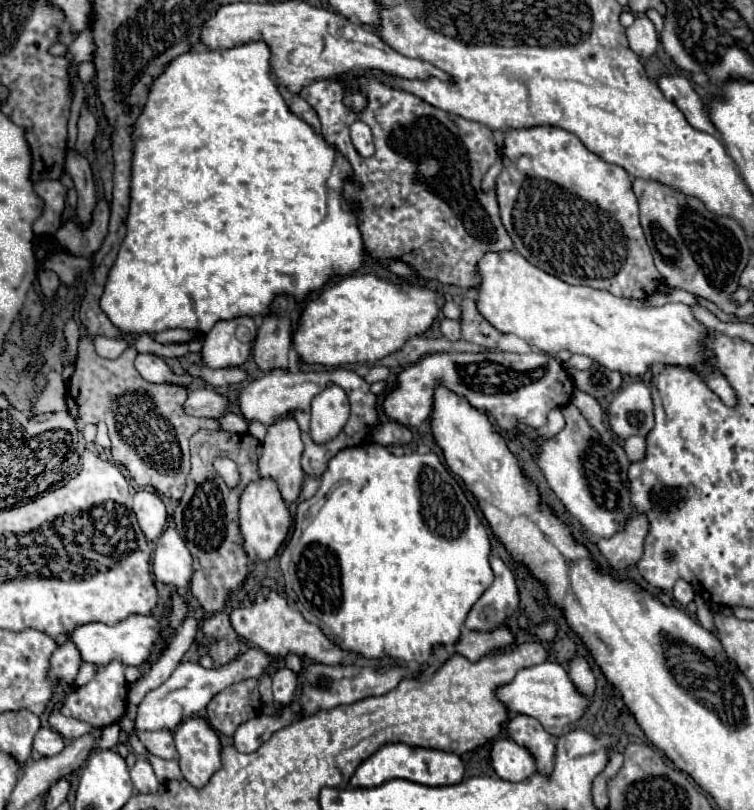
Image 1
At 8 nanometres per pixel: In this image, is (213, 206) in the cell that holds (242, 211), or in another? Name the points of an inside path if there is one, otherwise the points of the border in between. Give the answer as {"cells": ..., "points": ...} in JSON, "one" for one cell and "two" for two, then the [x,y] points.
{"cells":"one","points":[[231,209]]}

